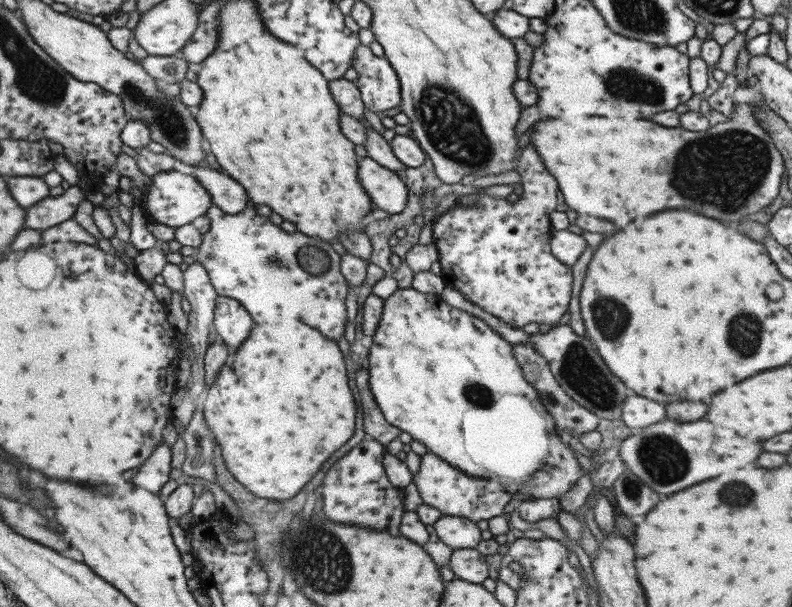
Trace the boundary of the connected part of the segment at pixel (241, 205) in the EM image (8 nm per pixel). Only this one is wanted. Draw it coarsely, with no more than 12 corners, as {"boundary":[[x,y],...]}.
{"boundary":[[190,166],[226,214],[248,206],[246,189],[210,166]]}

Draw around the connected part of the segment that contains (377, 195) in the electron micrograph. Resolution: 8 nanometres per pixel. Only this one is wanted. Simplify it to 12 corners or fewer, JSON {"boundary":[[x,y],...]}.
{"boundary":[[367,156],[358,177],[375,207],[406,208],[408,187]]}

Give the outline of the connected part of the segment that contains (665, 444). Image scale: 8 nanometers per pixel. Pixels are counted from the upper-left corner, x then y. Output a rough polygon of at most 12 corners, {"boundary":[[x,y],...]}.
{"boundary":[[708,420],[635,430],[620,457],[674,494],[762,468],[760,444]]}

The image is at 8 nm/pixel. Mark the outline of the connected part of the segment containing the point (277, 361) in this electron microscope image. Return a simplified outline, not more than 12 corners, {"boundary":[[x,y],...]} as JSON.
{"boundary":[[255,324],[208,386],[232,476],[296,496],[352,438],[337,341]]}

